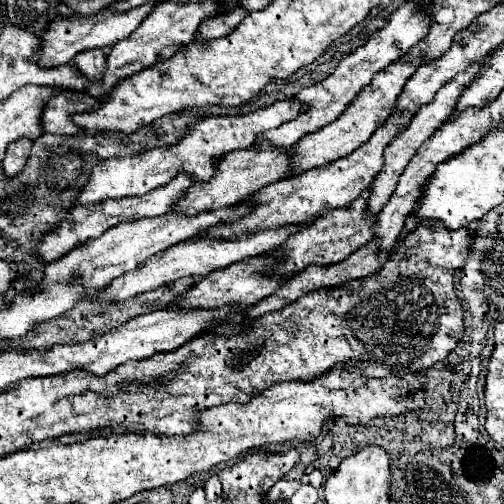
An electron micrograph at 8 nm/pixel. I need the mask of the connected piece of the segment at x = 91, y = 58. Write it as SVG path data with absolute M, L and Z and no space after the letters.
M100 48L84 50L74 56L74 64L80 68L80 72L88 72L88 76L100 76L100 68L104 68L104 56L106 52Z

